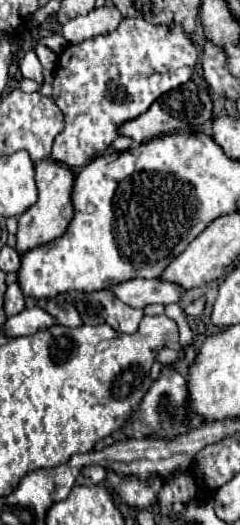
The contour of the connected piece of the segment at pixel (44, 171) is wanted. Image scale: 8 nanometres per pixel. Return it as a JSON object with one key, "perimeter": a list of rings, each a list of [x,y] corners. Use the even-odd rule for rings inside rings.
{"perimeter":[[[45,158],[35,164],[35,182],[37,182],[39,198],[31,208],[27,208],[19,216],[19,230],[17,230],[17,252],[19,254],[25,254],[37,246],[43,246],[63,236],[67,226],[73,220],[71,192],[73,192],[75,174],[69,168],[65,168],[61,162],[55,162],[53,158]]]}

